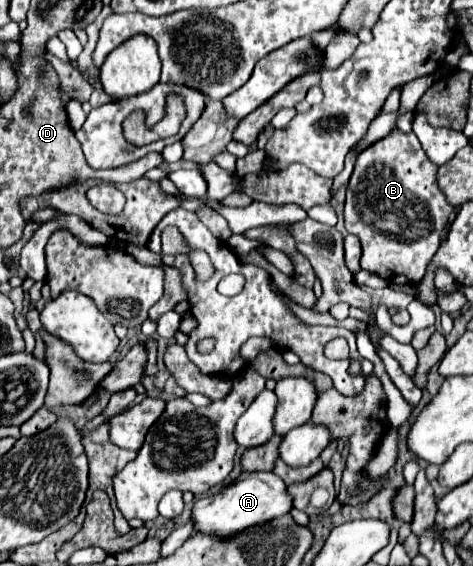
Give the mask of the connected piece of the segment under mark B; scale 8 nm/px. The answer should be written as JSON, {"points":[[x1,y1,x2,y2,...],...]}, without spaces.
{"points":[[393,127,383,139,359,153,355,171,347,185,343,215,347,233,359,237,363,247,361,269,369,269,371,273,377,273,385,277,385,281,397,285,413,285,423,279,427,263,439,247,441,233,449,221,449,213,453,211,453,207,449,207,445,195,437,187,437,169,439,167,427,159,421,143,417,141,417,135,413,131,403,133,399,127]]}

